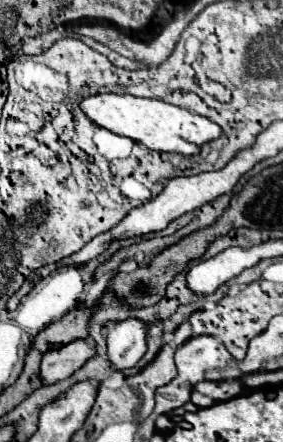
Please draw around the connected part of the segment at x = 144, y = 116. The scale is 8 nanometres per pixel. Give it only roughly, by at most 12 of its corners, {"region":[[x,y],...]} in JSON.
{"region":[[97,94],[97,126],[159,152],[197,154],[221,128],[161,100]]}

